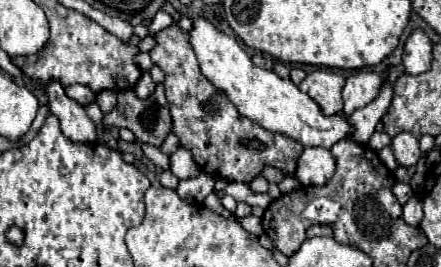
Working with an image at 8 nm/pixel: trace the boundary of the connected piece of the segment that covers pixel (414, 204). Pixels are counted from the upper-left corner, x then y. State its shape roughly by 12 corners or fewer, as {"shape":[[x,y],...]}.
{"shape":[[419,198],[403,206],[403,220],[417,226],[423,218]]}

